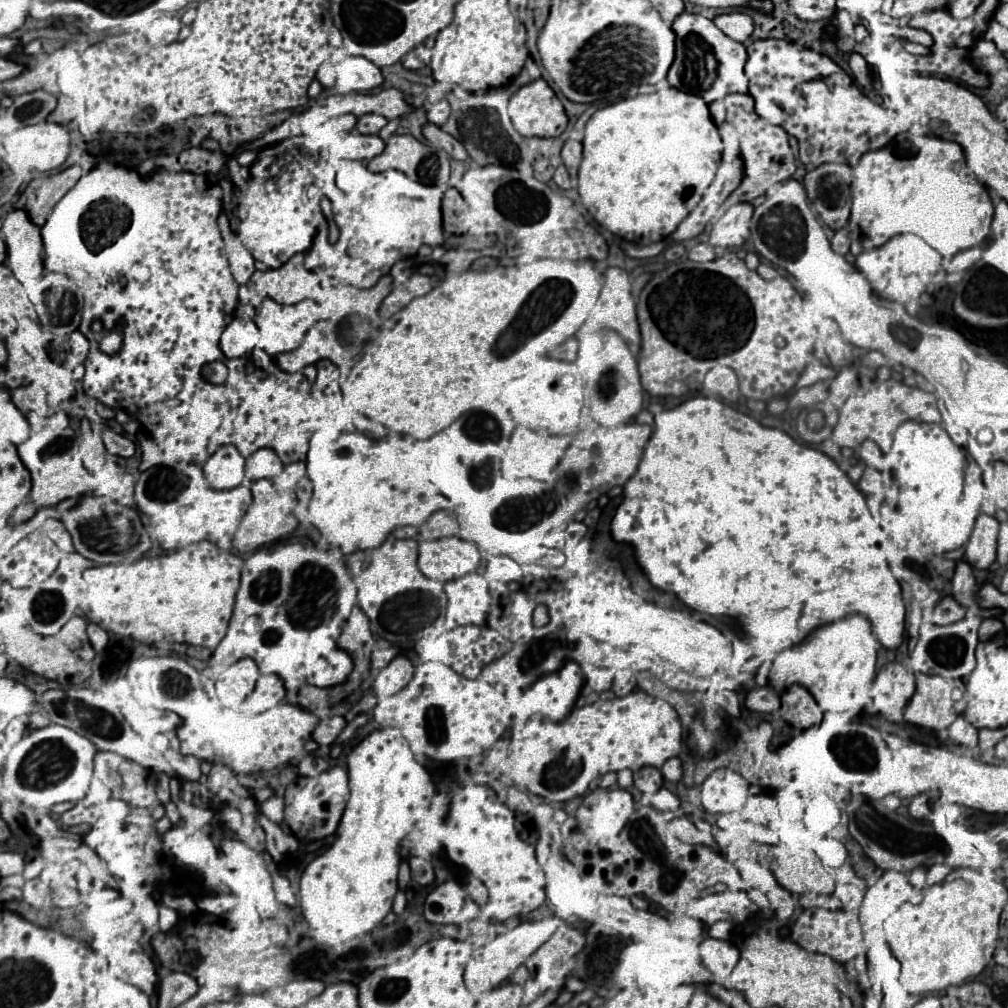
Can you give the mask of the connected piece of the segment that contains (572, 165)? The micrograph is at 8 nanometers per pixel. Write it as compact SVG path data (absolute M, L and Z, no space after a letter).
M568 139L568 141L564 143L564 147L562 147L560 157L562 157L564 167L570 171L570 177L576 179L578 165L580 165L580 161L582 161L582 143L580 143L580 141Z

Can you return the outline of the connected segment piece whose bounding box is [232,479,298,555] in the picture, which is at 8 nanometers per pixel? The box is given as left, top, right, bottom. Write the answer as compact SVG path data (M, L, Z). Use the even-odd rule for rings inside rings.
M258 479L250 485L250 491L252 491L252 505L248 507L248 511L244 513L242 521L240 521L240 527L234 535L234 549L240 551L242 555L248 555L248 553L254 553L258 547L266 545L266 543L272 543L288 533L292 533L296 527L298 527L298 521L296 517L292 515L292 505L294 505L294 499L288 495L288 493L280 493L274 489L274 485L268 481L268 479Z

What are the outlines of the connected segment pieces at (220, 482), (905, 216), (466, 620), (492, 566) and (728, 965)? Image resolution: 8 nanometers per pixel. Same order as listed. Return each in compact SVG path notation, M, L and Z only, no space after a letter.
M224 445L202 465L202 471L212 489L228 491L242 485L244 457L234 445Z
M896 135L884 149L868 151L854 169L852 181L852 211L850 227L858 227L862 235L876 239L878 245L884 245L888 239L900 233L914 233L922 237L930 247L934 247L942 257L950 259L958 251L970 249L986 239L990 233L994 205L988 191L982 183L972 177L970 169L964 165L962 147L954 141L946 141L930 135Z
M468 573L466 577L448 581L444 591L448 595L446 623L450 627L486 623L492 597L488 593L486 579L480 573Z
M492 557L486 565L486 575L494 577L498 581L510 583L510 581L524 581L522 567L512 561L510 557Z
M704 939L700 943L700 963L716 977L724 979L732 973L736 967L740 953L730 941L720 941L720 939Z

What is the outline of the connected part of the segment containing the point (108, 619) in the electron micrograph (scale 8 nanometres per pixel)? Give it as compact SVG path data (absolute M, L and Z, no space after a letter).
M198 541L170 550L166 555L145 556L124 565L90 567L82 573L84 581L88 583L88 619L110 633L126 635L146 645L168 641L216 649L216 645L224 639L228 621L232 617L242 565L244 561L238 555L222 551L210 541Z

